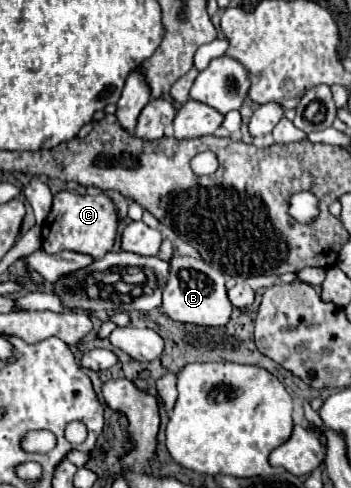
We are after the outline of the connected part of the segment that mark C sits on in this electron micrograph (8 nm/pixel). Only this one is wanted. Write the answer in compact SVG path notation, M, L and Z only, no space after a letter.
M59 191L53 197L51 213L43 223L41 249L47 253L59 253L69 249L91 255L93 259L101 259L101 255L105 255L113 247L117 237L117 227L119 227L117 207L107 193L101 191L97 195L77 195L71 191Z

